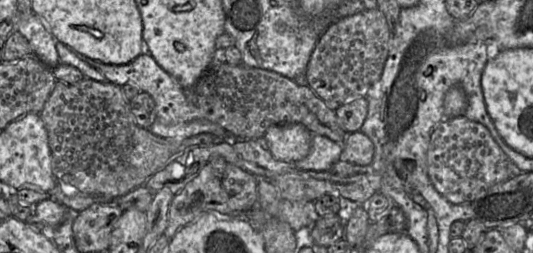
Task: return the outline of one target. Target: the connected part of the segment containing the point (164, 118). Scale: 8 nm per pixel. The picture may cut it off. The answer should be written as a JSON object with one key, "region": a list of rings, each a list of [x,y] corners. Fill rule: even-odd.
{"region":[[[142,53],[126,65],[104,64],[81,54],[76,55],[100,71],[110,83],[120,87],[126,84],[132,85],[139,89],[140,92],[146,92],[149,94],[155,103],[155,120],[158,120],[160,123],[164,125],[176,125],[194,120],[206,120],[203,112],[185,96],[185,89],[175,78],[170,77],[169,74],[156,63],[150,54]]]}

